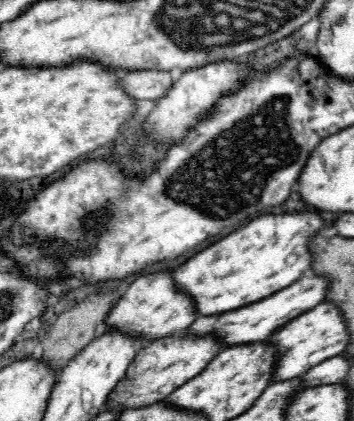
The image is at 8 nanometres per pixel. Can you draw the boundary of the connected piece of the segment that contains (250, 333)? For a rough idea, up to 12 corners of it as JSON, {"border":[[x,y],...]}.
{"border":[[306,275],[258,303],[200,316],[188,330],[226,347],[271,337],[322,303],[330,279]]}

